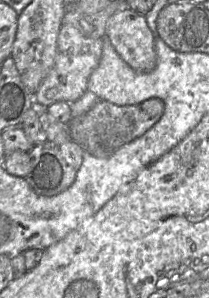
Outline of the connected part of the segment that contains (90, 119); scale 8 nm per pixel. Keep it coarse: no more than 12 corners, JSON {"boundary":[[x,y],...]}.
{"boundary":[[99,99],[68,122],[70,139],[106,156],[159,121],[162,99]]}

